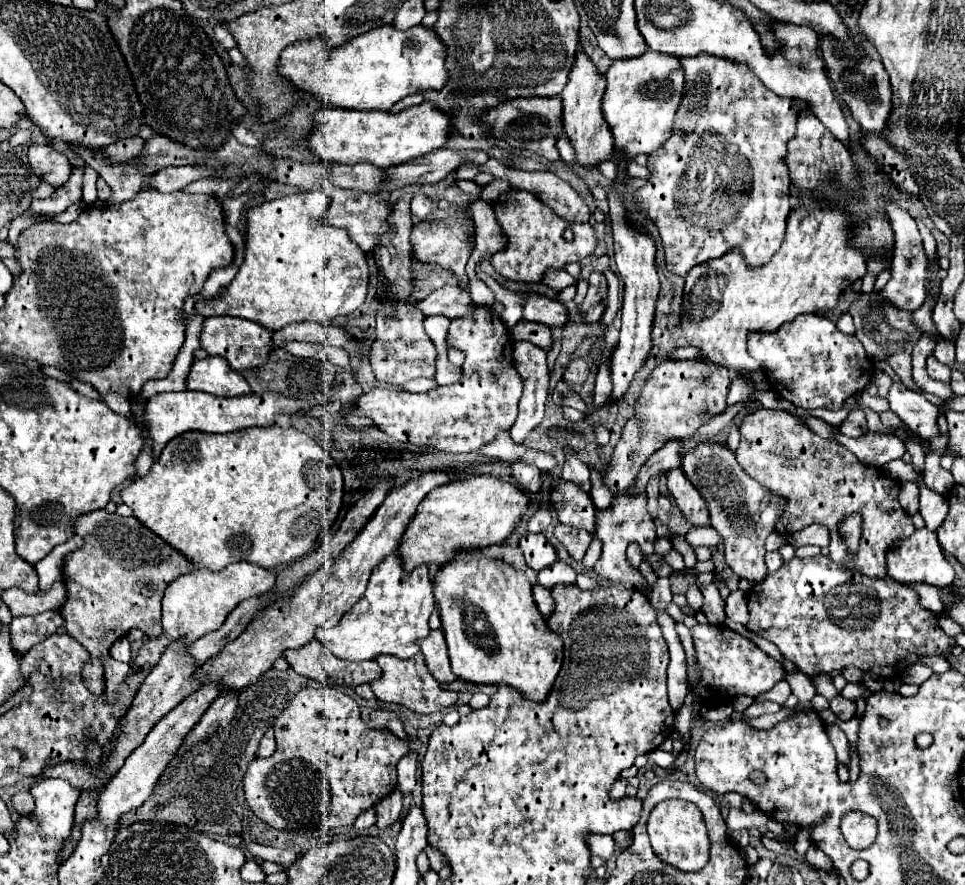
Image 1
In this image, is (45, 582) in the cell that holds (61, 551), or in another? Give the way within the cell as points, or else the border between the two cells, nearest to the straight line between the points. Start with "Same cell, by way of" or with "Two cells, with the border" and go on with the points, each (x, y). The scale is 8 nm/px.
Same cell, by way of (50, 573)

